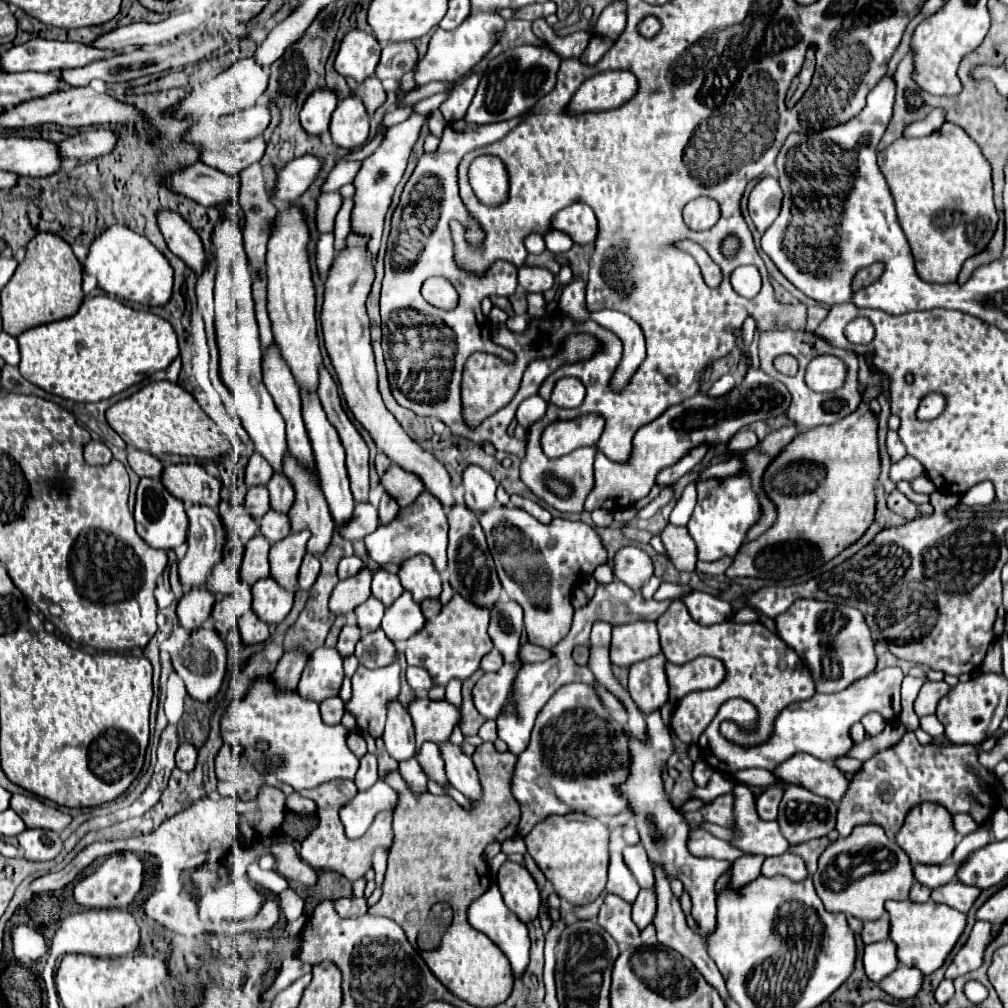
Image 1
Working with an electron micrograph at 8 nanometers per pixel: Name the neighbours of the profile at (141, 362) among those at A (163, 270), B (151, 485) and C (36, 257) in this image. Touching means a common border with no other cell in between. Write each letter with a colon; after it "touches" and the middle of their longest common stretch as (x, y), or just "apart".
A: touches (118, 299)
B: apart
C: touches (53, 320)

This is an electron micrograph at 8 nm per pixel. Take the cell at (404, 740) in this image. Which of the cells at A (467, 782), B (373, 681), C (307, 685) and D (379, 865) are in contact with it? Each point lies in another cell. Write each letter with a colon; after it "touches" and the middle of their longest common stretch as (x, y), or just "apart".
A: apart
B: touches (385, 715)
C: apart
D: apart

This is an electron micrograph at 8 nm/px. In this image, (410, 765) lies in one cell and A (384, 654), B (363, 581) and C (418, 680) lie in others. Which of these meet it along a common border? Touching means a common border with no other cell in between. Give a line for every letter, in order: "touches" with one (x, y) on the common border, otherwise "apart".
A: apart
B: apart
C: apart

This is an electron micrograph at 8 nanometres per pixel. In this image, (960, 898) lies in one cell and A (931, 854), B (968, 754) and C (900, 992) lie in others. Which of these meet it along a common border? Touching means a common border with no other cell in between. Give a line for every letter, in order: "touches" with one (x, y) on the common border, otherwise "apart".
A: apart
B: apart
C: apart

